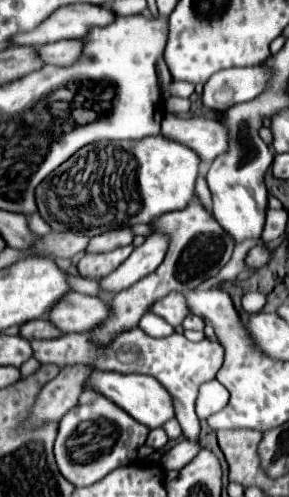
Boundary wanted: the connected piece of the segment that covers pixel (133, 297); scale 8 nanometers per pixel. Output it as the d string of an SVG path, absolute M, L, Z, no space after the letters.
M196 198L180 212L162 214L152 226L170 236L168 254L152 274L114 296L114 300L110 302L110 306L114 306L114 322L110 322L110 326L102 326L102 330L92 330L90 336L94 342L106 344L114 334L134 328L150 308L150 302L156 302L158 298L162 298L162 294L168 292L186 292L200 286L208 278L214 278L232 256L234 242L230 242L230 236L218 226L214 216L200 206Z

